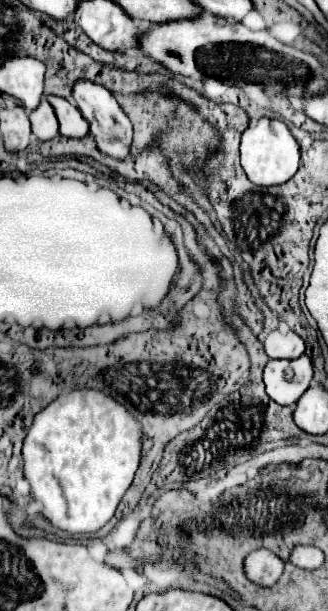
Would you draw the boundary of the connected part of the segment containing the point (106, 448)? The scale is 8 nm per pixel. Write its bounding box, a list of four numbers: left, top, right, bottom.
[23,388,143,534]

